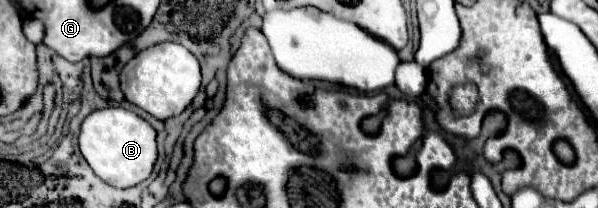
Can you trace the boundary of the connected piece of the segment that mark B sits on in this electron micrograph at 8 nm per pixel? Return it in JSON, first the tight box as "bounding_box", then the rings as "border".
{"bounding_box":[79,108,157,188],"border":[[[101,108],[91,112],[83,124],[79,134],[79,150],[93,172],[107,184],[115,188],[129,188],[149,178],[153,164],[157,160],[157,132],[131,110],[125,108]]]}

